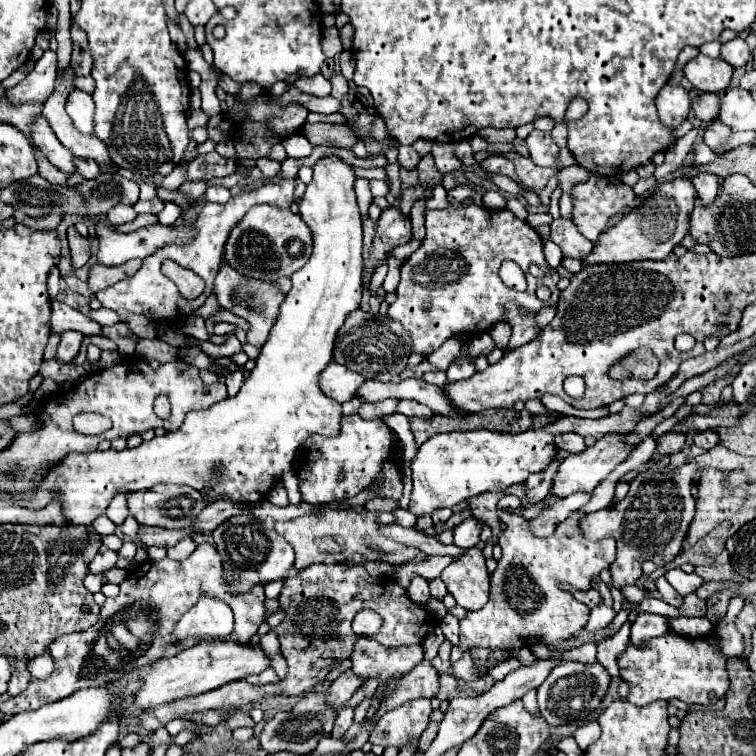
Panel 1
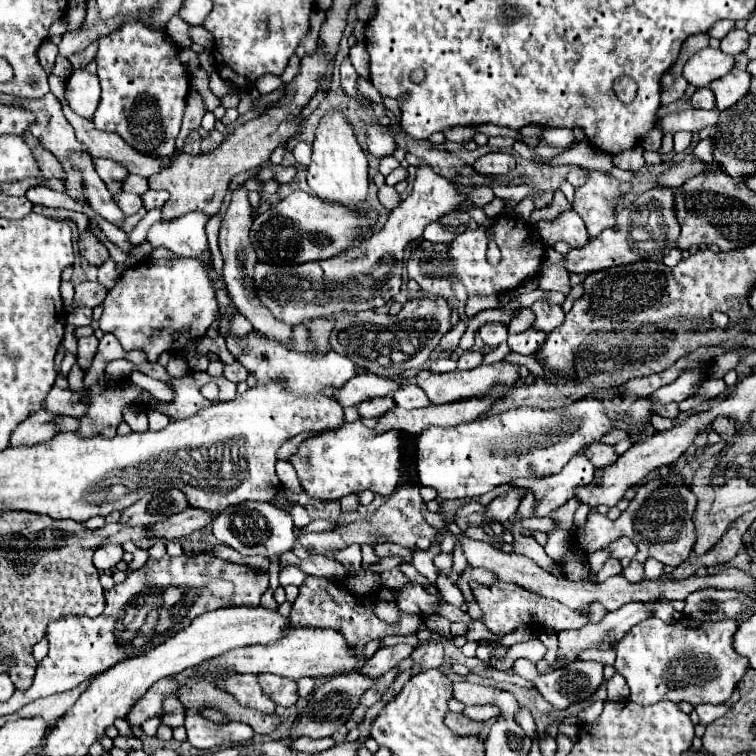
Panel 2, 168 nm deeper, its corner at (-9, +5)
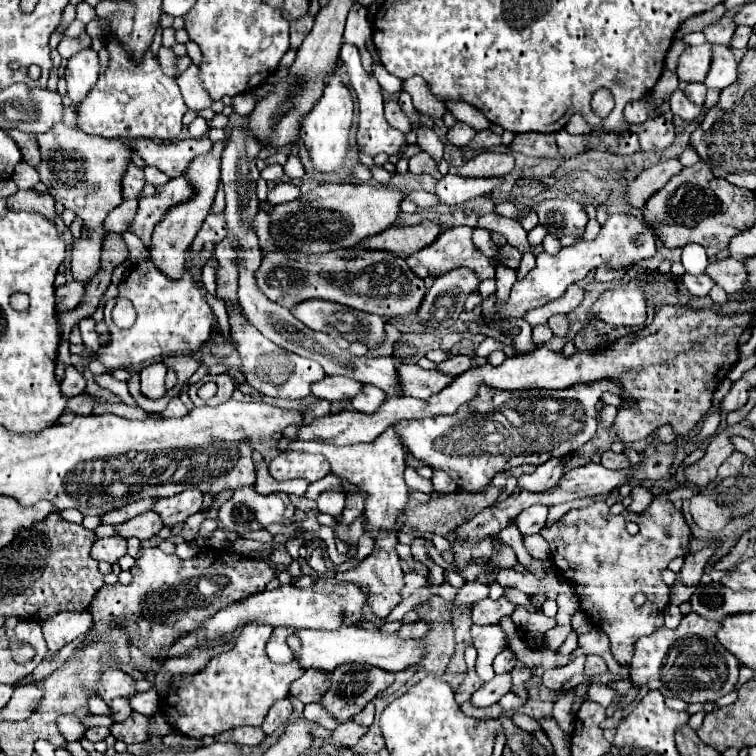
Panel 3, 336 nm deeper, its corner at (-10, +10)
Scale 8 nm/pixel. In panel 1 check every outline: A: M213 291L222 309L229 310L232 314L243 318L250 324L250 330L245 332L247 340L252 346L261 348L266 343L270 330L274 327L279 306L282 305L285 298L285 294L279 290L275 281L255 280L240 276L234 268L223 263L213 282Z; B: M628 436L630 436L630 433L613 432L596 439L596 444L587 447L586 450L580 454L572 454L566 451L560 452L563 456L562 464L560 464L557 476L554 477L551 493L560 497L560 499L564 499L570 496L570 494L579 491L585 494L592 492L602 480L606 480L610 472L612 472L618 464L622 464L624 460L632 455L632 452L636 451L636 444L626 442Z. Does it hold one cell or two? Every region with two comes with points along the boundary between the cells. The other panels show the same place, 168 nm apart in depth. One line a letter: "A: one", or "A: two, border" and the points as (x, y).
A: one
B: one

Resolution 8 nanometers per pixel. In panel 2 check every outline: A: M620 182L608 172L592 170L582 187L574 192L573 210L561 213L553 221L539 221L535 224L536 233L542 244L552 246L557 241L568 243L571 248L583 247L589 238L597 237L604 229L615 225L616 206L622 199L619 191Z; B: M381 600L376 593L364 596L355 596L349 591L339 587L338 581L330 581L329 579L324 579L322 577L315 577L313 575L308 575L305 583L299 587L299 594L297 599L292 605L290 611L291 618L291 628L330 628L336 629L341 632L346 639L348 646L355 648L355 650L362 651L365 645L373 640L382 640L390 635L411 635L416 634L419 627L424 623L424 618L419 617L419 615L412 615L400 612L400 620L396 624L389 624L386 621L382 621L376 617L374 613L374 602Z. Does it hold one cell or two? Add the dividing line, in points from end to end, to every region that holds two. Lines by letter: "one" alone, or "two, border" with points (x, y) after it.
A: two, border (573, 210), (583, 221), (589, 237)
B: one

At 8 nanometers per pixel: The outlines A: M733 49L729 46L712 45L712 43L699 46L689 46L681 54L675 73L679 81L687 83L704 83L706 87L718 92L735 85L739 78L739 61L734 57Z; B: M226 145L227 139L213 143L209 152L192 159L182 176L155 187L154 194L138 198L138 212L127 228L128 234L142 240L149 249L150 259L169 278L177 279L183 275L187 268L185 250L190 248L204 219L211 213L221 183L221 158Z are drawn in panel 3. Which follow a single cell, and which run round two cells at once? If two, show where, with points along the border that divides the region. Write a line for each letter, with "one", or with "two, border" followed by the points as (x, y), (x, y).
A: two, border (713, 45), (711, 64), (703, 82)
B: two, border (182, 176), (192, 192), (181, 201), (175, 202), (162, 214), (153, 228), (149, 248)

